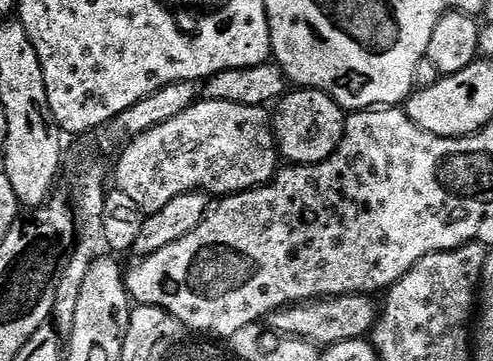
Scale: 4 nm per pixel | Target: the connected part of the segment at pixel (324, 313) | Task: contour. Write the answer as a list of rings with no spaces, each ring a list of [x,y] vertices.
[[[337,295],[329,299],[317,299],[304,302],[302,305],[284,307],[270,316],[270,330],[283,337],[294,337],[310,340],[316,345],[330,345],[361,339],[370,336],[375,330],[380,308],[374,303],[371,295]]]

